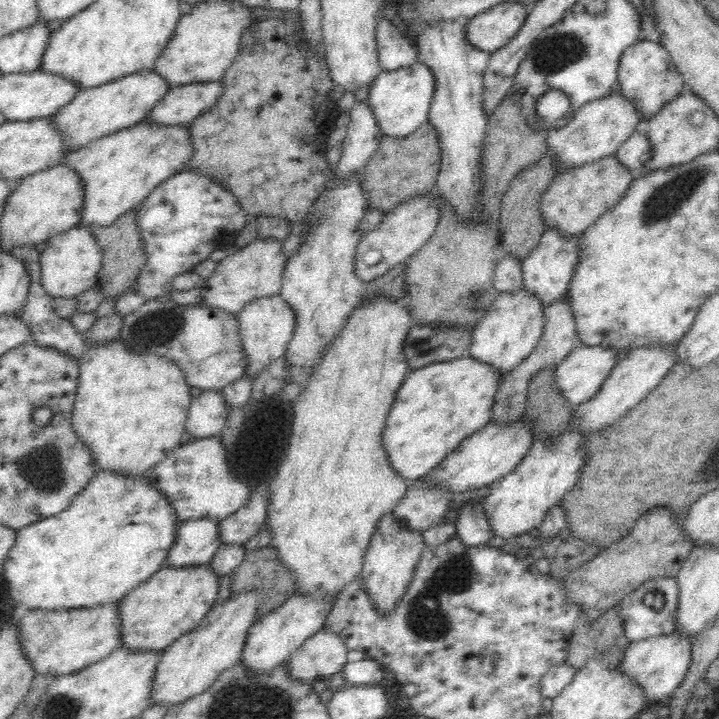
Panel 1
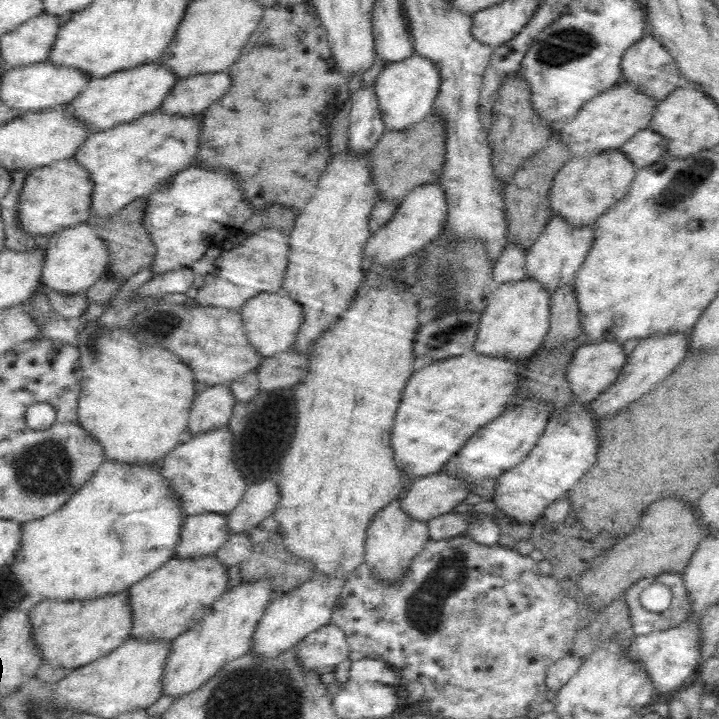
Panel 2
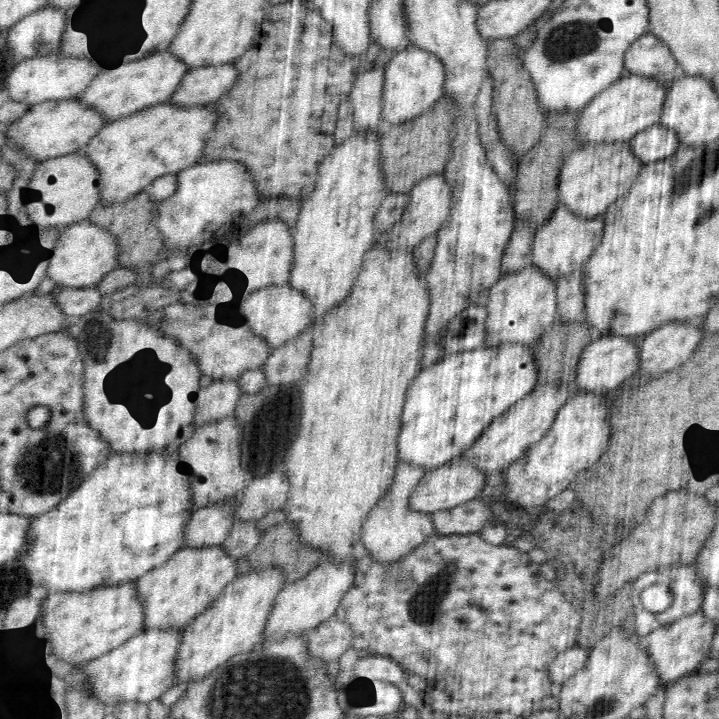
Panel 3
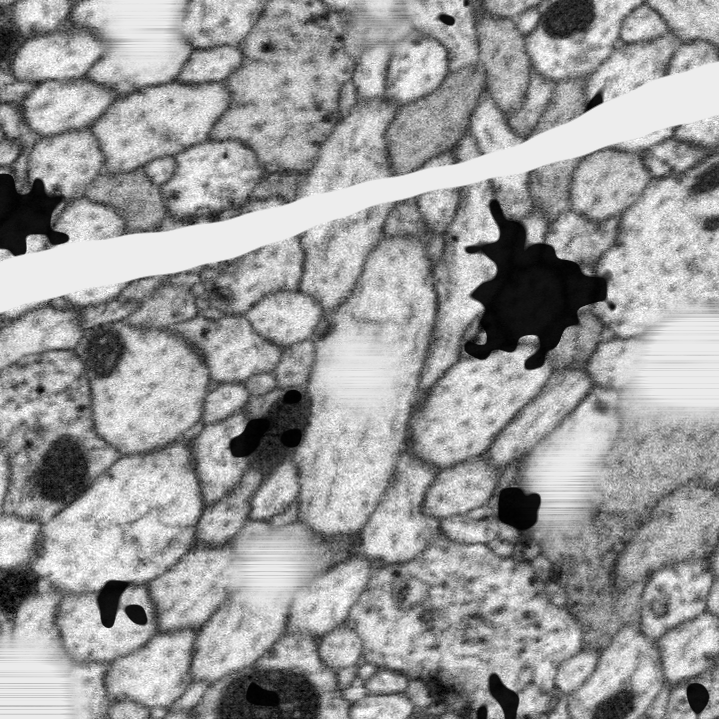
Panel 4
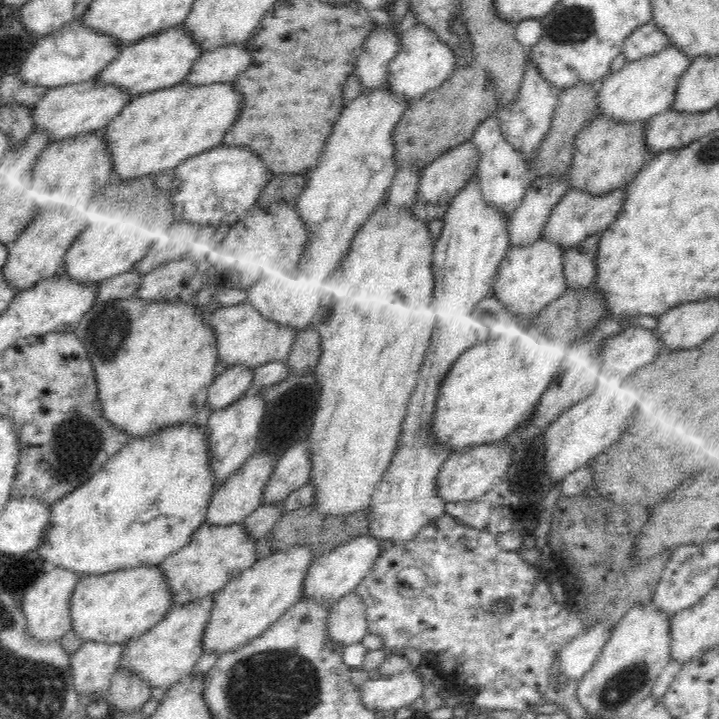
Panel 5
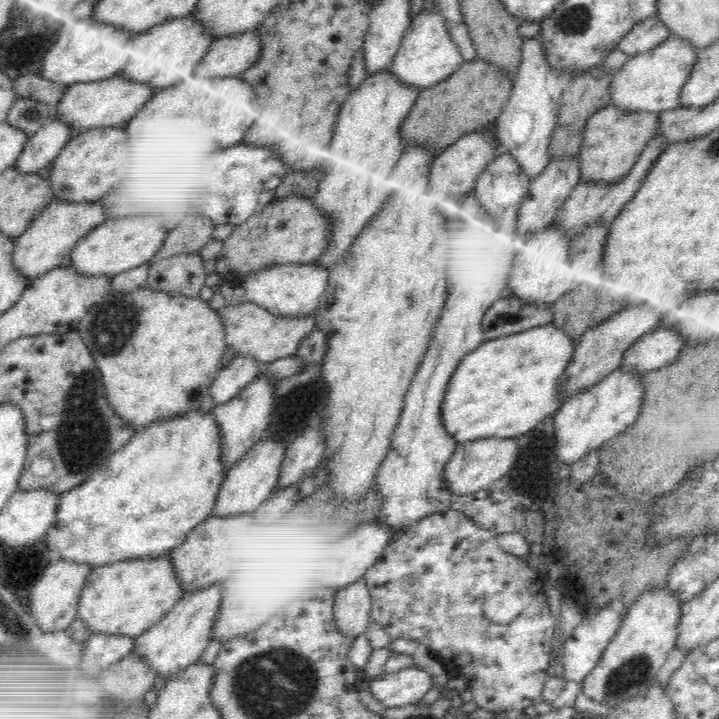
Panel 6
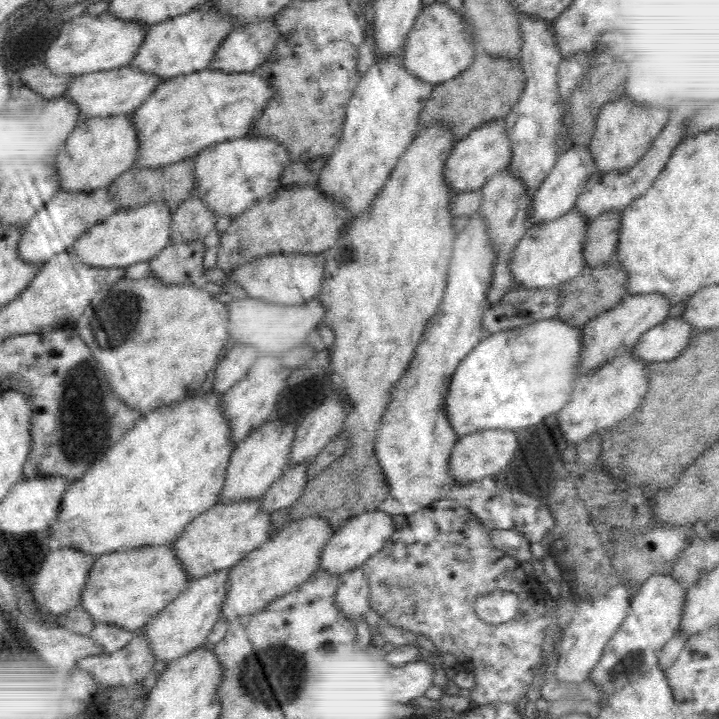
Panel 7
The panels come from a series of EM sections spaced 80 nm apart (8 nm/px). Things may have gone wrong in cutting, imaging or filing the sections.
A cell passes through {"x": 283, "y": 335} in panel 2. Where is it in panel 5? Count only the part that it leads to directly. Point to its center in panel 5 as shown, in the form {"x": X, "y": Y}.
{"x": 293, "y": 295}

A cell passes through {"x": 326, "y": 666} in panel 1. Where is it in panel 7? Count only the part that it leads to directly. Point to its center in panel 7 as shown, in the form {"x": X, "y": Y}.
{"x": 354, "y": 597}

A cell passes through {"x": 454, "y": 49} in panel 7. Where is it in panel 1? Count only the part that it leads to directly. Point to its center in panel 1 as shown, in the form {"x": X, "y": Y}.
{"x": 401, "y": 99}

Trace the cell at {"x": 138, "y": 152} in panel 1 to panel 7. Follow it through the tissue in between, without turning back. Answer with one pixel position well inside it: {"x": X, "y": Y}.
{"x": 187, "y": 113}

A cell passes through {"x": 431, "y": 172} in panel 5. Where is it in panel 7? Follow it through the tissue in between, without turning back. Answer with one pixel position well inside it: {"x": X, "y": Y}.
{"x": 487, "y": 150}

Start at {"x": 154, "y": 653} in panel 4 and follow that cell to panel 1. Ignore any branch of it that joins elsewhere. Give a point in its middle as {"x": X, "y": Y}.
{"x": 117, "y": 689}

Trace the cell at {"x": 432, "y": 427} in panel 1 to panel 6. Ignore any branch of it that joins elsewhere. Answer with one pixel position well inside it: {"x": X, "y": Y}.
{"x": 506, "y": 388}

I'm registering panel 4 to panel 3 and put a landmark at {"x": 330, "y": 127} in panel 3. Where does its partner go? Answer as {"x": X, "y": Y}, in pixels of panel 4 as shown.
{"x": 327, "y": 118}

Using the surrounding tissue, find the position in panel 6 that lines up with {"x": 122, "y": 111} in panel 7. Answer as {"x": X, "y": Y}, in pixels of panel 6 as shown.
{"x": 127, "y": 113}

